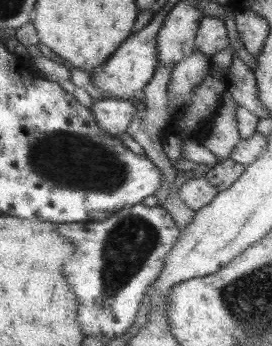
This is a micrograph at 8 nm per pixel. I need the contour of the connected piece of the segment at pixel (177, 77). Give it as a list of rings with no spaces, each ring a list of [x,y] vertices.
[[[195,48],[193,54],[183,58],[171,71],[168,92],[175,98],[182,98],[208,75],[211,66],[211,54],[203,53]]]

